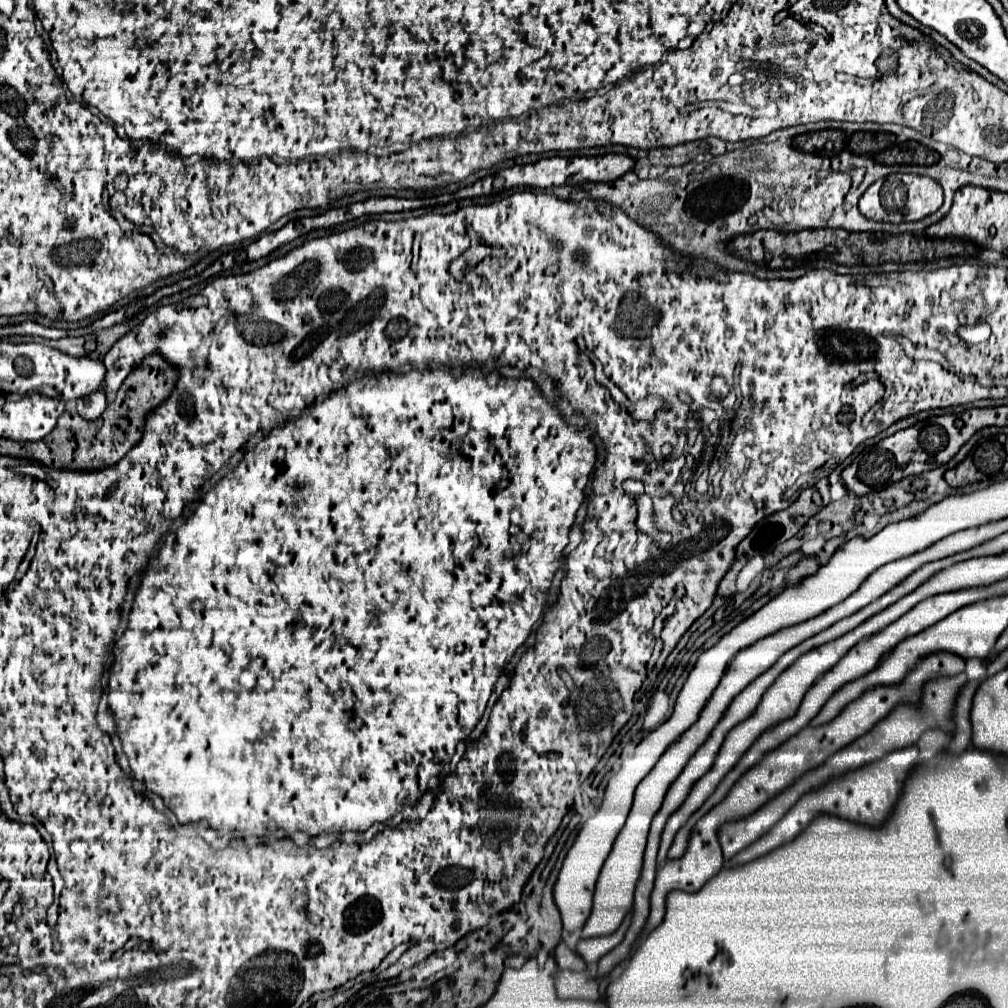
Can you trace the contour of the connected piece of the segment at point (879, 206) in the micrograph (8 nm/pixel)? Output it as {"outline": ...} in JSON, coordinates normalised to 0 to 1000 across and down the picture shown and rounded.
{"outline":[[[888,172],[882,176],[876,176],[868,180],[854,195],[852,199],[852,209],[866,219],[876,219],[876,221],[896,221],[896,219],[912,219],[924,211],[928,211],[936,203],[936,189],[934,184],[924,178],[924,176],[910,176],[910,174],[898,174]]]}

